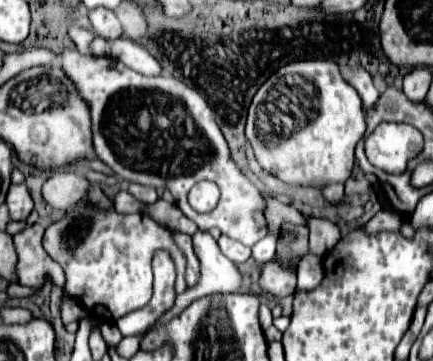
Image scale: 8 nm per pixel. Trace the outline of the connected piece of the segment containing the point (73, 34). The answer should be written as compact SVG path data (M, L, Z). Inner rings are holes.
M70 27L68 35L70 35L70 39L76 43L76 47L78 47L78 51L80 51L82 55L92 55L92 49L90 49L90 43L92 43L92 39L94 39L94 33L92 33L92 31L82 29L82 27Z

